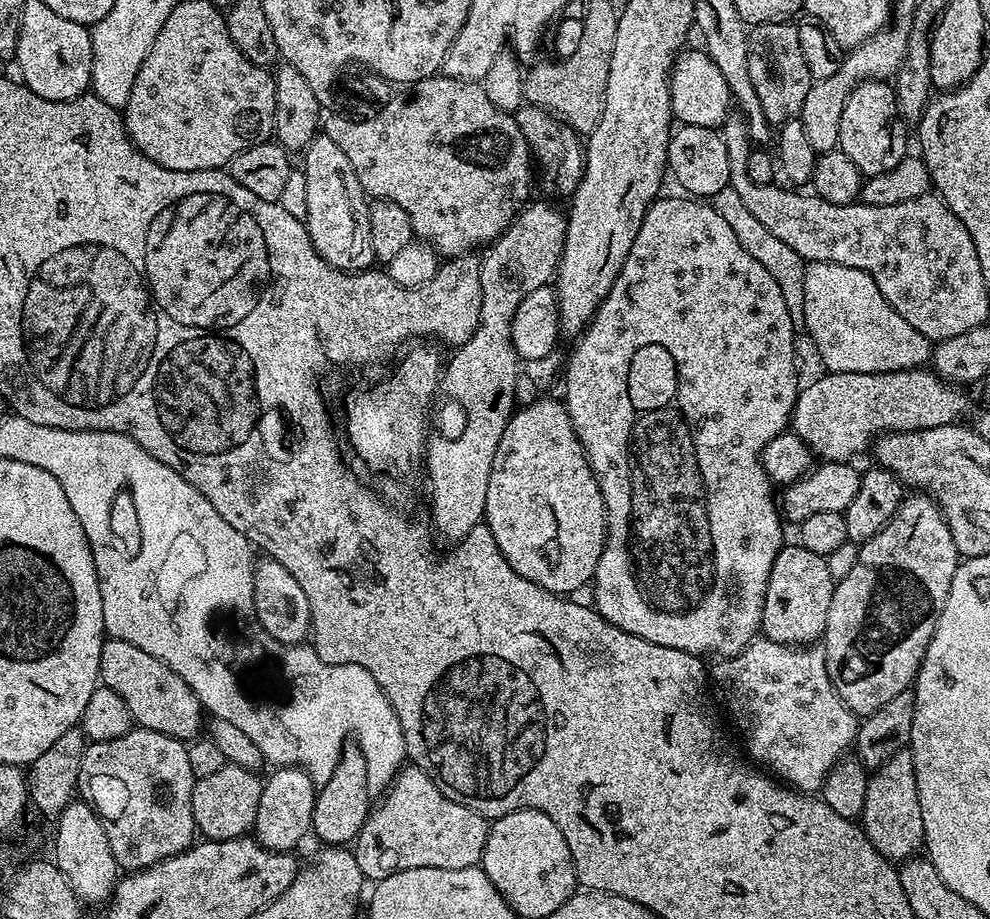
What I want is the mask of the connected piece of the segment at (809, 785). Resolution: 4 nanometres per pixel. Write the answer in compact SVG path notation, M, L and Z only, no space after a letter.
M757 638L738 654L717 659L715 663L710 668L711 683L715 691L716 688L720 691L720 700L733 726L744 739L744 748L749 752L747 755L777 781L791 786L795 791L819 793L830 769L847 753L844 752L847 748L849 751L855 745L858 725L856 713L848 709L842 698L838 698L830 682L830 674L826 674L823 647L793 646Z

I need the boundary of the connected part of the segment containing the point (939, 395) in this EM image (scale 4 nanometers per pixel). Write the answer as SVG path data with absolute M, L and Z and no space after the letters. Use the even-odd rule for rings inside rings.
M924 366L878 374L828 372L823 375L797 391L790 428L802 438L813 457L824 462L851 461L859 452L867 448L869 451L876 437L886 432L909 432L955 424L968 408L968 396L964 393L967 391L963 387L949 384ZM900 380L916 384L904 392L904 404L908 407L905 412L900 412Z

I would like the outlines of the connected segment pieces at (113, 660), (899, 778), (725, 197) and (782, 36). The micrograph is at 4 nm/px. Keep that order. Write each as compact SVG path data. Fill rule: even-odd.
M105 639L100 655L99 683L114 690L114 694L126 702L133 721L141 728L173 736L175 740L191 742L201 735L205 727L206 713L190 686L186 686L186 682L182 682L182 678L178 678L170 666L146 654L146 650L130 646L130 642Z
M911 751L896 752L868 777L866 806L860 815L866 838L886 859L903 862L924 848L924 823Z
M731 186L722 189L715 196L714 206L718 210L718 214L722 214L722 218L726 218L726 222L730 222L742 250L746 250L746 254L751 254L753 258L758 258L758 262L762 262L762 266L766 266L766 270L770 270L774 282L778 282L778 286L782 290L782 298L786 298L786 310L790 310L793 325L803 325L805 260L798 254L794 254L794 250L790 250L790 246L786 246L786 242L782 242L782 238L774 238L774 234L770 234L770 230L766 230L766 226L762 226L762 222L758 222L758 218L754 218L754 214L750 214L750 210L746 210L746 206L742 206L742 198L738 198L738 194Z
M758 24L748 32L748 66L750 68L750 82L754 84L754 91L758 94L758 102L762 104L762 114L774 126L785 124L788 120L795 120L802 110L802 102L806 102L806 94L812 89L813 78L808 73L806 58L802 58L802 46L798 46L798 30L796 24Z

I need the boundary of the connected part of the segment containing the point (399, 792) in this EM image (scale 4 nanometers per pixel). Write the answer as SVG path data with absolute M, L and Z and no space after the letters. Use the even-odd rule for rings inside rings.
M415 766L403 769L383 793L380 805L368 812L366 822L354 841L358 870L362 870L365 881L379 882L398 874L402 870L433 868L434 870L462 870L477 867L483 861L484 847L490 827L489 821L470 810L464 804L454 802L434 786L429 776Z

